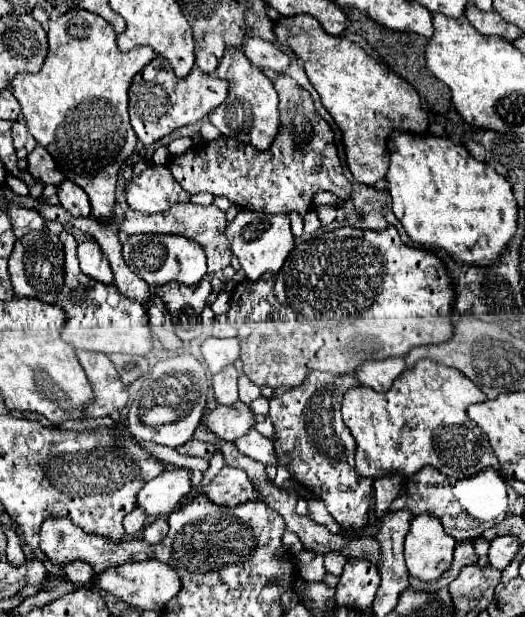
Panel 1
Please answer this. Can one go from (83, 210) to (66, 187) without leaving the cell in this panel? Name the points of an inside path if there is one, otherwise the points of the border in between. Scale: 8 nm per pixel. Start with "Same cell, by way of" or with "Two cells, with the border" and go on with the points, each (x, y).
Same cell, by way of (83, 209)

